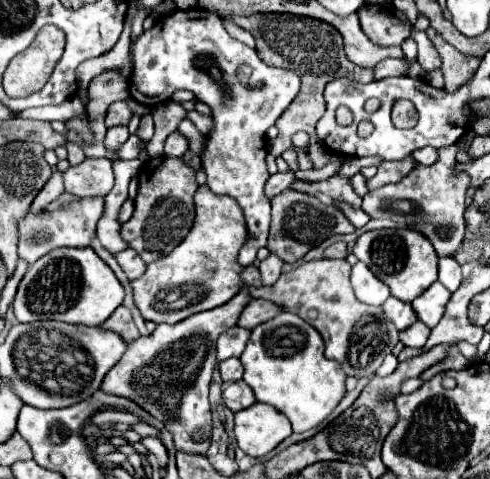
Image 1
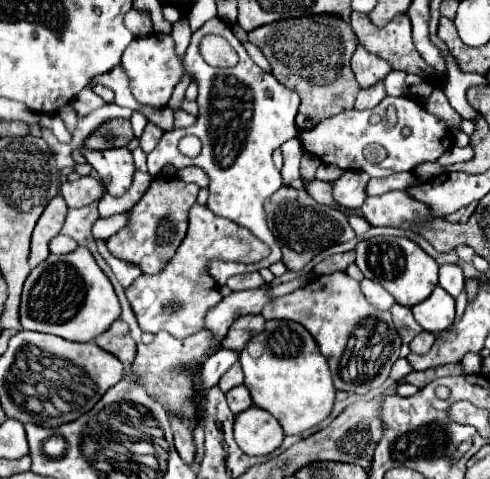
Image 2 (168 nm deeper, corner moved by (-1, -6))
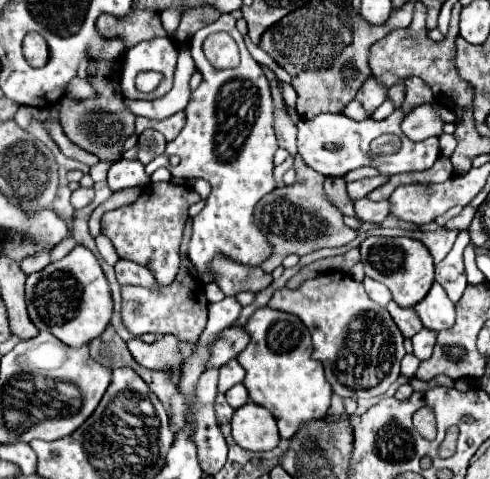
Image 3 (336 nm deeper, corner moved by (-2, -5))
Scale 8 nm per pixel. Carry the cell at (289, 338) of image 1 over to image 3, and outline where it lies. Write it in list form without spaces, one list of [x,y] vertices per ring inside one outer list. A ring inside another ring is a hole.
[[[260,307],[246,321],[244,329],[250,333],[250,345],[246,345],[246,349],[236,357],[246,369],[244,387],[254,403],[266,407],[274,415],[280,437],[290,439],[298,431],[300,423],[326,417],[332,387],[324,377],[322,363],[310,357],[312,339],[306,325],[296,315]]]

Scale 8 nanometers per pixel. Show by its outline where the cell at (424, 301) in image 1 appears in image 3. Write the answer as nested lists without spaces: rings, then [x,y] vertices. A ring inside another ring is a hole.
[[[434,283],[428,295],[414,307],[426,329],[442,331],[454,325],[454,303],[448,299],[442,285]]]

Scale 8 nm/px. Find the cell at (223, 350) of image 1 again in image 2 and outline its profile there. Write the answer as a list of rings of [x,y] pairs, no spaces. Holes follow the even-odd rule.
[[[217,350],[215,354],[211,354],[205,364],[203,364],[203,382],[207,388],[215,386],[219,382],[219,378],[233,366],[233,362],[239,360],[239,352],[237,350]]]

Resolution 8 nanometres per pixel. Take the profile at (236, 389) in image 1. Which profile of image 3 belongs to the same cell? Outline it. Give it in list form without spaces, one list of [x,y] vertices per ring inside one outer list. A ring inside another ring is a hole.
[[[240,383],[240,385],[234,385],[232,389],[228,389],[228,393],[226,393],[226,399],[228,399],[228,403],[230,403],[230,407],[234,407],[234,409],[240,409],[242,405],[246,405],[248,401],[250,401],[250,397],[248,397],[248,391],[246,391],[246,387]]]

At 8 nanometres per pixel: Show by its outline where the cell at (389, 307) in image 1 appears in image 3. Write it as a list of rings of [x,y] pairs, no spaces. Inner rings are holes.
[[[390,301],[386,309],[388,309],[388,313],[390,313],[392,319],[394,319],[394,323],[398,325],[398,329],[402,331],[402,335],[404,335],[406,339],[414,337],[418,331],[424,329],[424,325],[422,325],[422,321],[420,321],[420,317],[416,315],[414,309],[398,307],[394,301]]]

